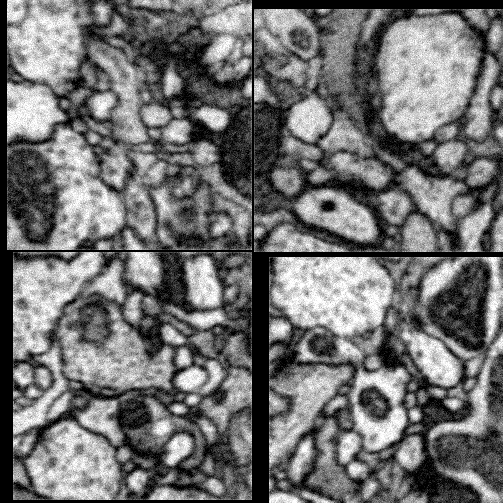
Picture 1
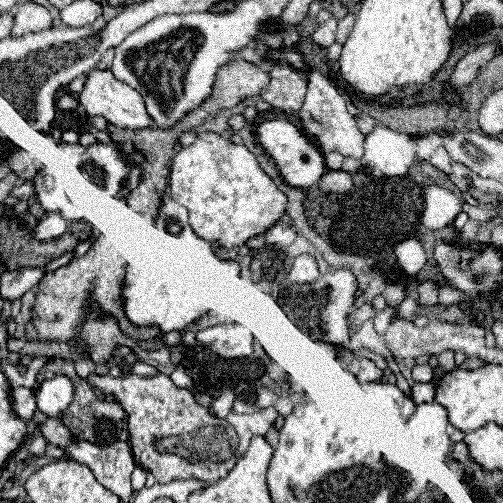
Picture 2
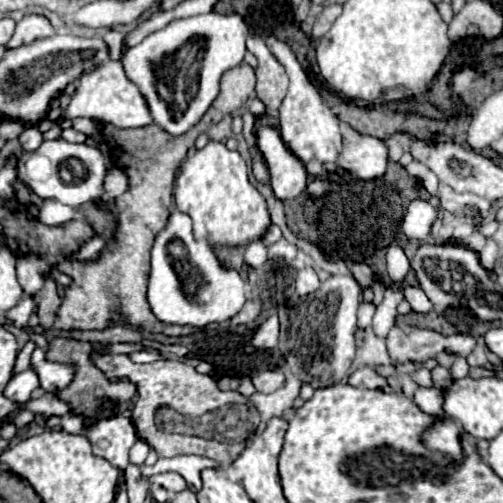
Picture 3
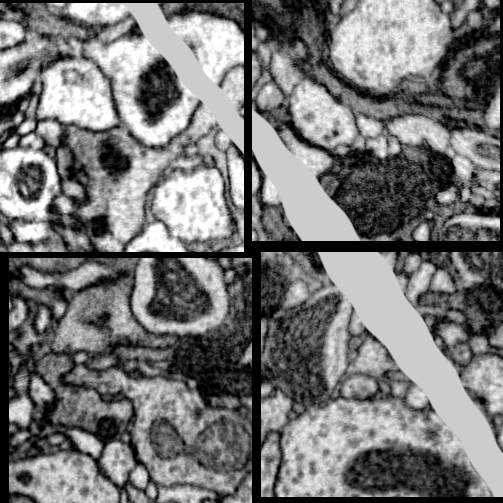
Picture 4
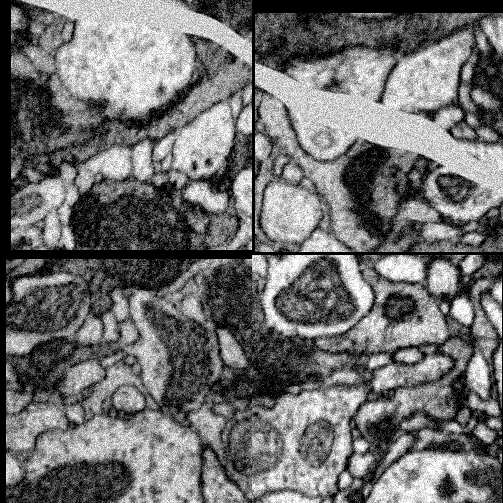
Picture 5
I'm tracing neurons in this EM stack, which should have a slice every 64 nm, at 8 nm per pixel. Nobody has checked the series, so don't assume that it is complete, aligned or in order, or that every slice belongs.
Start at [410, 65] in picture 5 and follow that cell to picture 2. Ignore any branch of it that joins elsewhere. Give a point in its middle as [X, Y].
[121, 106]

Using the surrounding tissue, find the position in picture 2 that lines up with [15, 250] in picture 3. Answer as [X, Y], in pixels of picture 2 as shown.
[1, 262]

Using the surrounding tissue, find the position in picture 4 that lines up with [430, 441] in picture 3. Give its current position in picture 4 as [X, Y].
[415, 442]

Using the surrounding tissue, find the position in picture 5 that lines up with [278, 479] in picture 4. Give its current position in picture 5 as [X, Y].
[205, 486]

